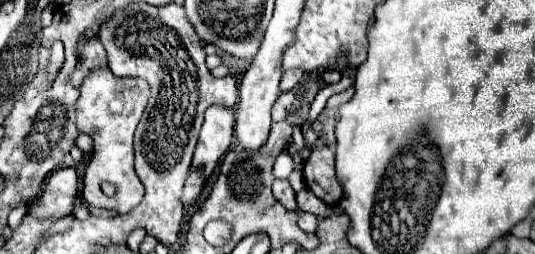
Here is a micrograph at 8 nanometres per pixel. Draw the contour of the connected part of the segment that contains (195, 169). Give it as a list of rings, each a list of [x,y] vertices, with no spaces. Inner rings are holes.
[[[213,105],[205,111],[205,121],[199,131],[199,141],[195,147],[191,171],[181,195],[181,201],[185,205],[197,199],[205,181],[211,177],[213,169],[217,167],[219,159],[227,153],[229,145],[233,143],[233,127],[235,127],[233,109]]]

